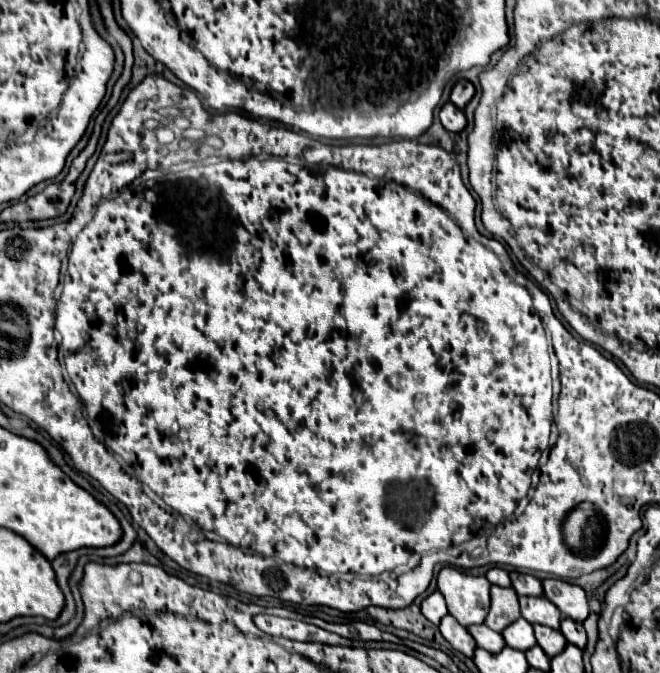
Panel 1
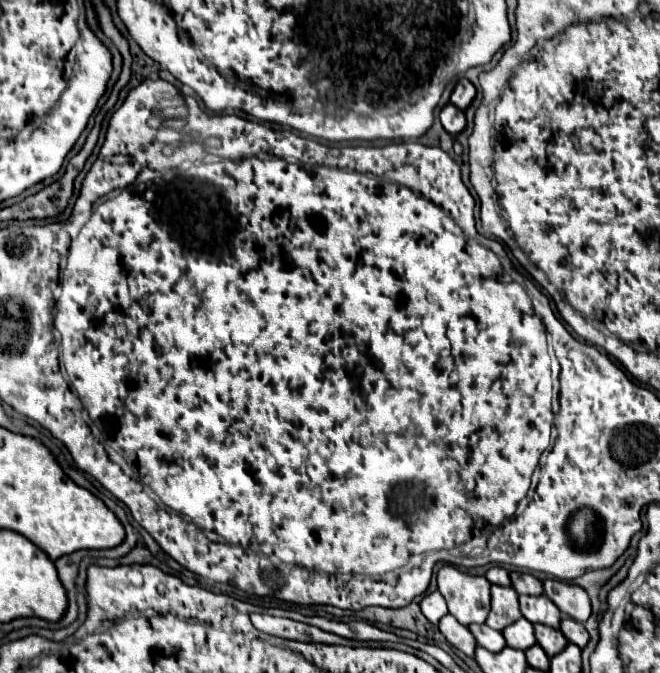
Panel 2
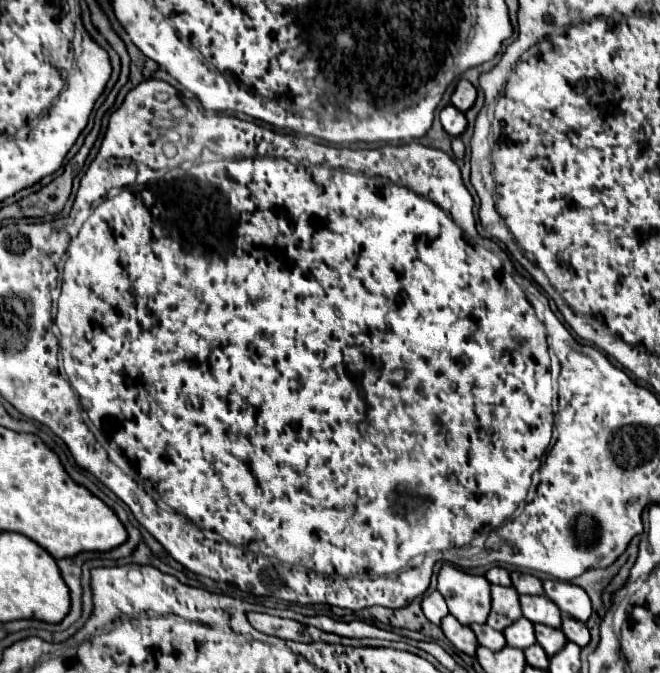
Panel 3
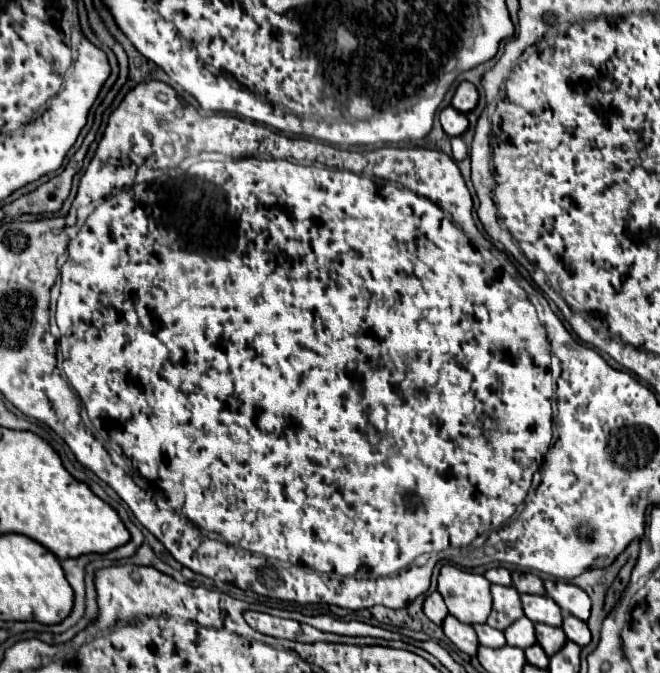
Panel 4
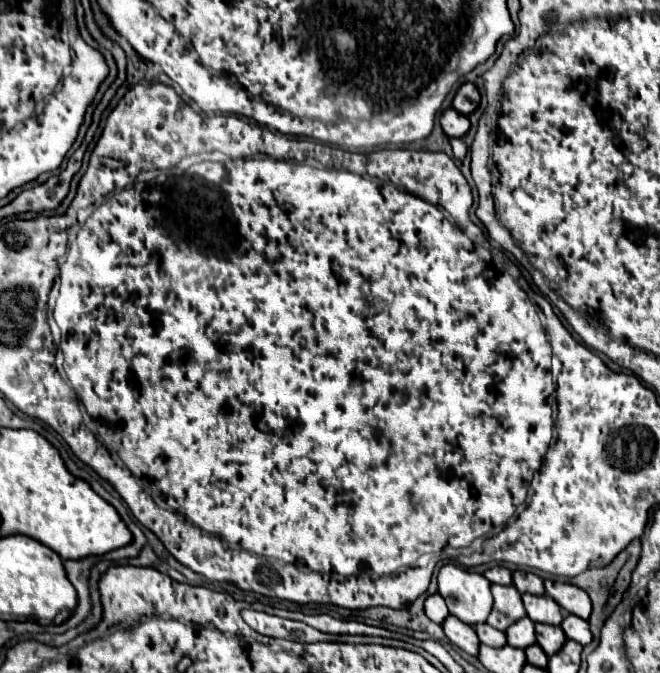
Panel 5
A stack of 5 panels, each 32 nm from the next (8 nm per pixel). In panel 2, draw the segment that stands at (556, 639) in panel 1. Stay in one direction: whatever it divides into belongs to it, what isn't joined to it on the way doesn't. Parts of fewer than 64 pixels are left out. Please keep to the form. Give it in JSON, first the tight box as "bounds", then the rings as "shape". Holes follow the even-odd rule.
{"bounds":[534,624,568,656],"shape":[[[536,624],[534,626],[534,632],[536,632],[536,640],[538,644],[544,648],[544,652],[548,656],[556,656],[558,652],[562,652],[568,644],[568,640],[564,638],[564,634],[560,630],[554,630],[554,628],[548,628],[544,624]]]}

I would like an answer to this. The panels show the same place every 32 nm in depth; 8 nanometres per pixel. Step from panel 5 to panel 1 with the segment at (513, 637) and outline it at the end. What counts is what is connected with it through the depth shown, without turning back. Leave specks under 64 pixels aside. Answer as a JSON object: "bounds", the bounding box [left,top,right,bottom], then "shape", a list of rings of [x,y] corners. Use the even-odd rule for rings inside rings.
{"bounds":[502,618,536,652],"shape":[[[524,618],[512,622],[508,628],[504,628],[502,632],[504,640],[508,646],[516,648],[516,650],[522,650],[526,652],[528,648],[536,646],[536,638],[534,638],[534,632],[532,632],[532,624],[526,622]]]}

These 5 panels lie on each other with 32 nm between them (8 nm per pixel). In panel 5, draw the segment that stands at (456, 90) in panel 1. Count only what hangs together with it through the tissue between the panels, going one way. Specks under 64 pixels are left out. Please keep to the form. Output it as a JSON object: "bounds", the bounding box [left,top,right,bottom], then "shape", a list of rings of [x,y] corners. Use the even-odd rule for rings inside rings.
{"bounds":[452,82,480,114],"shape":[[[464,82],[460,88],[458,88],[458,92],[456,92],[456,96],[454,96],[454,102],[452,102],[452,106],[458,110],[458,112],[462,112],[462,114],[470,114],[470,112],[474,112],[476,110],[476,106],[480,104],[480,92],[476,90],[476,86],[474,84],[470,84],[470,82]]]}

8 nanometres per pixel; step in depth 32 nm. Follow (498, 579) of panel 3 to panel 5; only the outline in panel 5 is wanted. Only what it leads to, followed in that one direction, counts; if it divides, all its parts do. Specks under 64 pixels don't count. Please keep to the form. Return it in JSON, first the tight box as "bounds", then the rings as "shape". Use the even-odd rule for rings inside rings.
{"bounds":[484,566,512,586],"shape":[[[494,566],[490,570],[484,572],[484,576],[492,582],[492,584],[504,584],[504,586],[510,586],[512,584],[512,576],[510,576],[510,570],[504,568],[504,566]]]}

